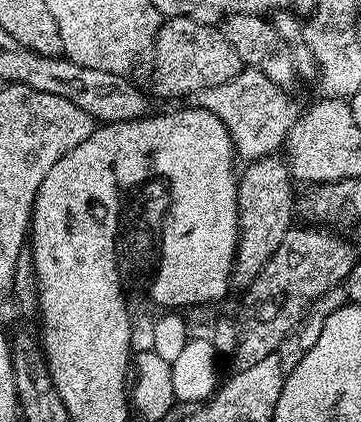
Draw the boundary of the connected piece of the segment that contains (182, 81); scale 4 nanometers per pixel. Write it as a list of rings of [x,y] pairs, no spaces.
[[[187,16],[165,18],[151,43],[153,50],[153,90],[161,98],[181,98],[184,94],[196,96],[201,90],[227,84],[241,73],[243,63],[239,52],[216,25],[204,26]]]

